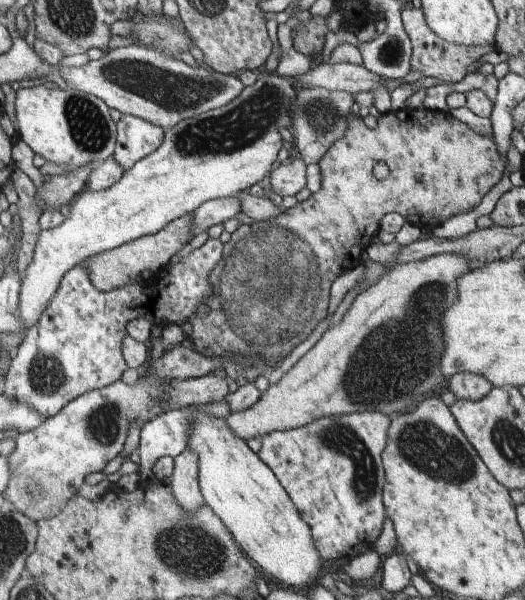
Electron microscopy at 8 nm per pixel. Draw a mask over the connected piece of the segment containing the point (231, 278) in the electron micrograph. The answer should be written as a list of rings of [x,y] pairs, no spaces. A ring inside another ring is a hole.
[[[409,109],[404,112],[393,111],[382,114],[378,117],[378,127],[376,129],[368,129],[363,123],[363,117],[356,117],[353,113],[349,114],[348,130],[343,139],[336,141],[324,155],[324,158],[318,163],[322,170],[322,188],[318,193],[312,193],[307,201],[299,203],[292,209],[284,210],[284,212],[272,219],[264,222],[254,222],[252,225],[241,225],[235,229],[232,239],[226,243],[223,250],[222,262],[212,271],[211,284],[213,287],[213,297],[207,298],[202,303],[191,319],[193,325],[193,334],[189,337],[194,343],[195,350],[202,352],[204,356],[218,356],[223,359],[223,371],[227,378],[238,383],[238,386],[244,386],[254,381],[260,375],[268,375],[280,365],[288,355],[292,355],[292,351],[296,351],[296,347],[300,347],[300,343],[312,335],[320,323],[324,323],[324,319],[328,319],[328,315],[332,315],[332,283],[344,271],[340,271],[340,249],[342,249],[342,261],[346,261],[346,249],[348,249],[348,241],[352,245],[362,245],[366,249],[374,244],[380,230],[382,217],[391,212],[397,212],[405,222],[409,222],[414,226],[424,230],[432,230],[452,217],[473,211],[486,198],[487,194],[496,186],[504,176],[508,161],[504,162],[500,158],[498,148],[492,136],[484,137],[484,135],[476,134],[468,127],[455,119],[449,112],[428,112],[426,109]],[[377,161],[384,161],[390,168],[390,175],[386,179],[376,179],[374,176],[374,165]],[[338,227],[342,227],[340,237],[344,239],[344,243],[338,243]]]

